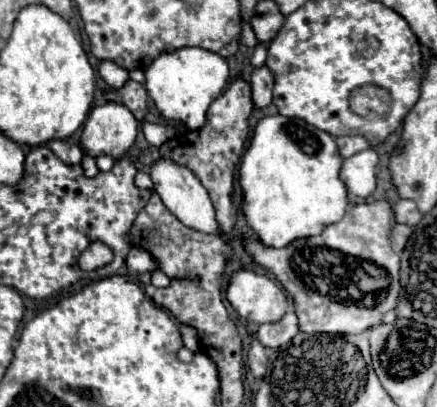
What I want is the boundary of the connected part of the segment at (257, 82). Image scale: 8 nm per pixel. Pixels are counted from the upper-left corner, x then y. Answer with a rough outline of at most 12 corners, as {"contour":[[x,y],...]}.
{"contour":[[267,66],[253,70],[255,108],[273,100],[273,74]]}

